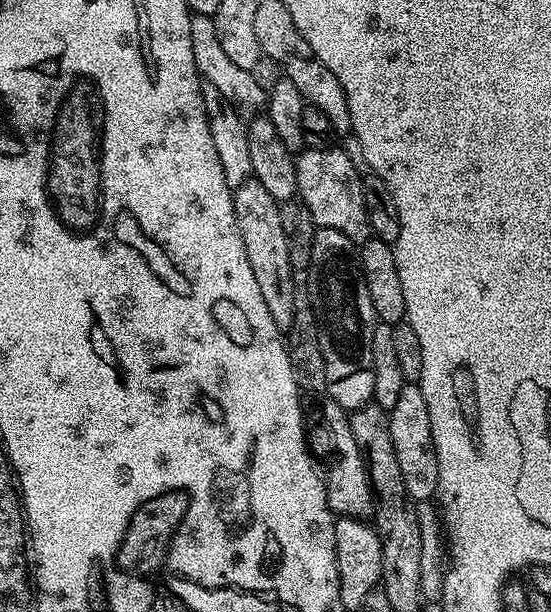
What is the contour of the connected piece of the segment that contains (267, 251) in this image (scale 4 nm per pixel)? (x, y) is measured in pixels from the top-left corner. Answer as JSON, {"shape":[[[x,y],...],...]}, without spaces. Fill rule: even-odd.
{"shape":[[[253,177],[233,189],[232,203],[238,232],[242,236],[242,244],[246,244],[246,257],[250,259],[250,269],[258,279],[262,300],[266,300],[266,308],[270,308],[274,324],[286,332],[292,327],[294,320],[298,287],[292,275],[290,236],[282,230],[280,203],[276,202],[274,196],[270,196],[270,192],[266,192],[266,188],[262,188],[262,184],[258,184],[258,180]]]}

